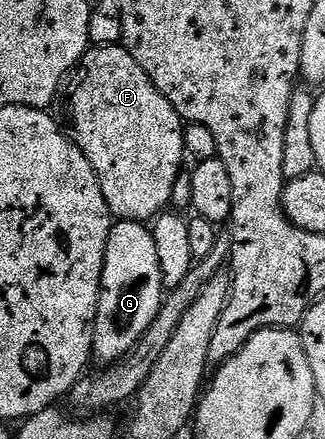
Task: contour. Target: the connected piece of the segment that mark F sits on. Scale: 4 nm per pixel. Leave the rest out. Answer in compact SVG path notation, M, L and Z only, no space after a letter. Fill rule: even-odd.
M124 46L90 47L61 84L56 108L65 135L91 162L117 220L149 222L170 207L175 178L187 160L183 121Z

